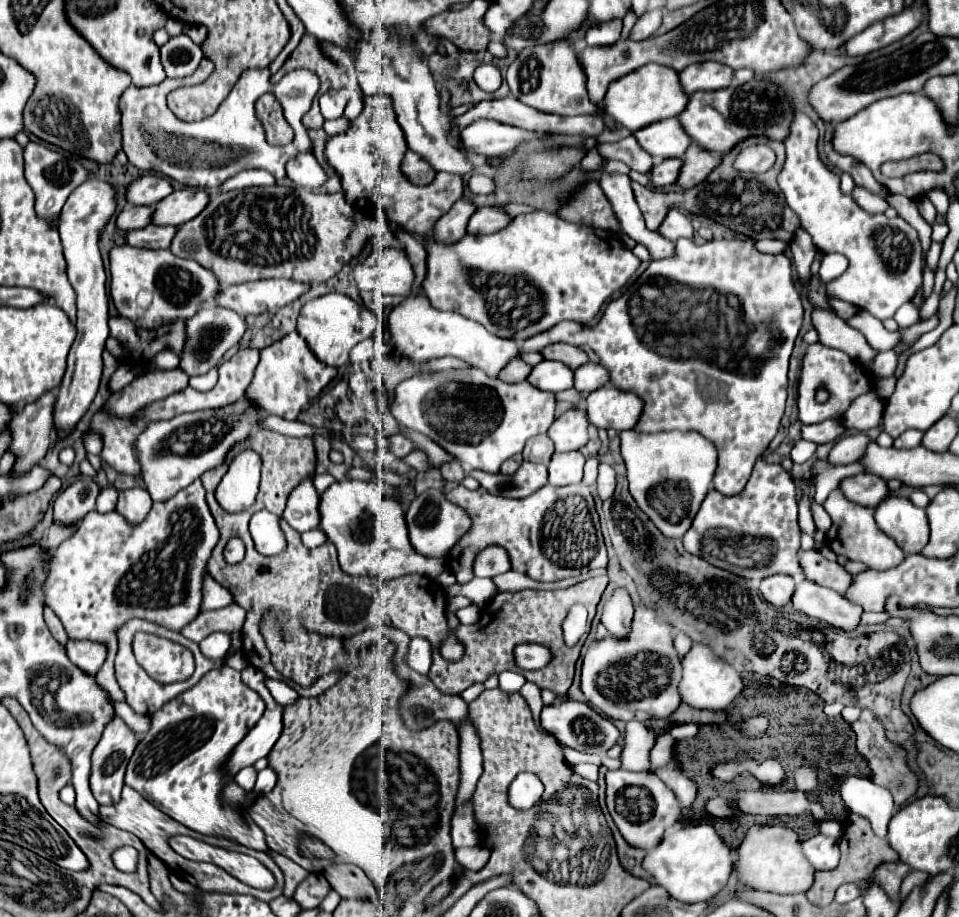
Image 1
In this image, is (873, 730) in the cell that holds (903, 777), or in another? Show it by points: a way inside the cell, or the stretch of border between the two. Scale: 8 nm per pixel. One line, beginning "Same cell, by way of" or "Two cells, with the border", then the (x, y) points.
Same cell, by way of (891, 752)

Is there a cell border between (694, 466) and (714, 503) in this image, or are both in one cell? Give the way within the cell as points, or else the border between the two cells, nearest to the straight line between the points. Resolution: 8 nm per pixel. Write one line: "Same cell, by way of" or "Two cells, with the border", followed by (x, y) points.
Two cells, with the border (682, 538), (691, 528), (693, 519), (701, 508), (701, 503), (703, 503), (708, 492), (713, 487)

